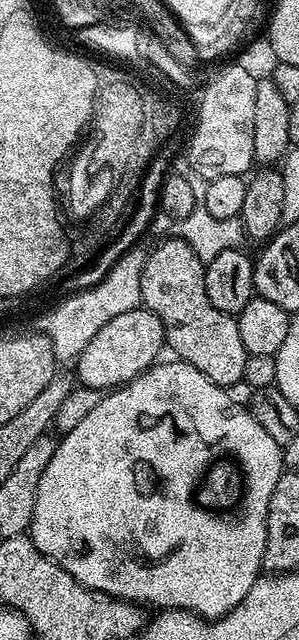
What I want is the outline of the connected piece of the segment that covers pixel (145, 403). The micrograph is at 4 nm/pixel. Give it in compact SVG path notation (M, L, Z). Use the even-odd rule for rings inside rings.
M170 359L166 364L164 362L158 362L153 365L152 368L146 370L142 376L137 376L130 382L130 384L123 384L120 388L114 388L112 390L106 391L102 400L95 410L91 411L91 414L84 418L83 422L80 422L79 426L71 430L69 433L62 435L60 439L57 440L57 449L55 454L51 458L50 462L47 463L46 470L43 471L43 478L39 478L39 486L37 487L37 493L35 494L35 514L33 515L33 521L29 523L29 531L27 533L30 540L33 541L34 546L42 552L47 558L51 558L59 567L63 570L67 570L67 574L71 574L71 578L75 578L83 586L87 586L91 590L96 592L106 592L108 596L114 596L117 600L128 600L129 603L138 606L146 606L145 604L154 604L154 609L164 610L167 608L182 608L188 612L195 612L199 616L205 617L207 620L216 620L218 616L226 616L235 606L239 606L239 602L243 602L243 598L247 594L247 590L251 590L251 586L254 582L259 579L262 575L263 569L261 567L261 559L263 558L263 550L265 549L265 535L267 534L267 506L271 502L271 490L275 490L275 482L279 482L281 473L283 471L283 465L281 462L281 450L282 445L275 442L275 438L271 438L271 434L267 434L267 430L263 430L263 426L259 426L259 422L255 422L255 418L249 412L248 407L244 403L241 404L236 400L233 394L228 391L224 392L223 398L219 400L219 406L203 420L203 434L161 434L157 428L157 438L159 438L159 454L155 461L155 467L157 467L157 473L153 477L145 476L151 468L150 461L141 458L139 459L137 451L139 450L139 429L145 424L145 412L149 409L149 406L153 404L153 392L173 392L175 390L175 372L177 372L177 359ZM213 452L237 452L237 456L241 456L241 460L245 460L245 472L249 472L249 500L245 500L245 508L241 508L241 516L233 516L233 520L213 520L213 516L206 516L205 512L198 511L197 507L193 508L193 504L189 504L189 484L193 484L193 476L197 476L197 472L201 472L201 464L205 464L205 460L209 460L209 456L213 456ZM138 472L139 475L145 476L142 480L137 480L133 484L133 475ZM141 495L149 496L149 501L144 504L141 501Z

